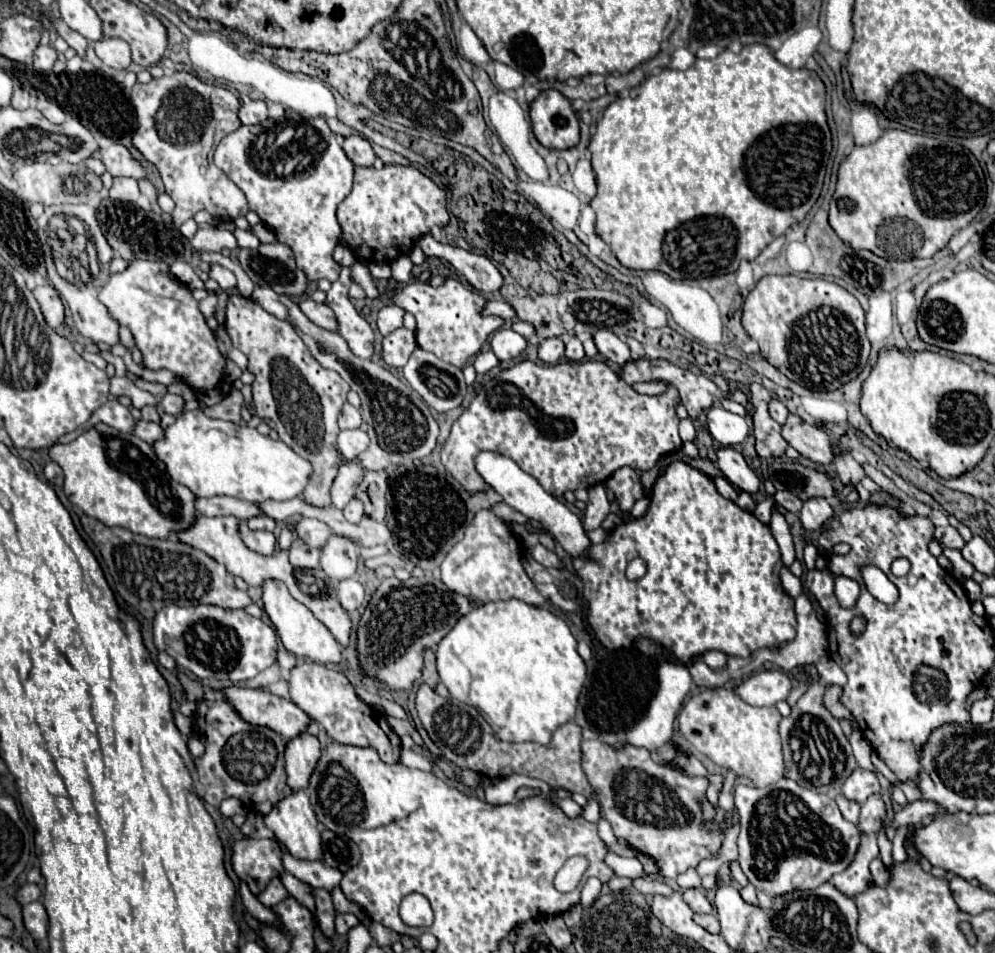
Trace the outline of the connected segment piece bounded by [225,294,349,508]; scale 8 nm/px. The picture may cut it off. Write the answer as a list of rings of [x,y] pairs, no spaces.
[[[239,294],[229,296],[225,328],[233,346],[249,358],[249,372],[255,374],[253,402],[257,416],[275,422],[279,438],[313,462],[313,478],[303,492],[305,502],[327,508],[331,504],[329,488],[343,462],[343,456],[335,448],[335,438],[339,434],[337,416],[349,392],[347,382],[337,372],[325,370],[309,354],[289,322],[277,320],[251,298]]]

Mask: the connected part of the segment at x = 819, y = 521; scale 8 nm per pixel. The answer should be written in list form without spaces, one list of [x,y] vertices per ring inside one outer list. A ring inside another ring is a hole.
[[[809,498],[801,510],[801,522],[807,530],[821,530],[833,516],[833,510],[825,498]]]

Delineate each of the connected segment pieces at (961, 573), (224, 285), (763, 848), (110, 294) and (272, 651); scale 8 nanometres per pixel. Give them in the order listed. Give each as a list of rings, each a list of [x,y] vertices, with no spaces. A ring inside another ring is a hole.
[[[943,548],[943,556],[951,562],[953,568],[953,576],[963,584],[965,580],[971,578],[971,574],[975,572],[975,568],[961,556],[959,550],[951,550],[951,548]]]
[[[215,264],[215,266],[211,268],[209,278],[213,278],[213,280],[221,286],[221,290],[231,290],[231,288],[235,288],[235,286],[237,286],[235,274],[233,274],[231,270],[227,270],[227,268],[223,268],[223,266],[219,266],[219,264]]]
[[[781,778],[767,788],[747,788],[739,784],[735,788],[735,808],[741,818],[737,862],[757,892],[765,892],[771,898],[791,894],[795,890],[813,890],[823,882],[829,882],[835,874],[843,872],[853,862],[859,848],[859,828],[841,818],[841,812],[831,796],[801,790],[801,786],[787,778]]]
[[[133,260],[125,272],[111,274],[109,282],[101,288],[99,298],[101,302],[105,302],[105,306],[109,306],[109,312],[113,314],[113,318],[117,318],[119,324],[125,324],[131,330],[135,344],[139,346],[143,354],[145,368],[149,370],[167,368],[197,392],[207,392],[207,390],[217,388],[225,372],[225,358],[219,352],[215,332],[205,324],[205,316],[199,312],[199,304],[193,298],[191,290],[169,276],[167,264],[149,262],[149,260]]]
[[[165,606],[153,622],[155,646],[161,652],[167,652],[177,666],[191,670],[201,680],[231,680],[241,682],[255,678],[261,670],[269,668],[277,658],[277,636],[269,624],[259,618],[249,616],[245,610],[225,610],[219,606]]]

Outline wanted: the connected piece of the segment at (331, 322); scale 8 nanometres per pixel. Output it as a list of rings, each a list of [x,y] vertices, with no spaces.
[[[309,298],[309,300],[303,300],[299,306],[301,306],[301,310],[305,312],[305,316],[307,316],[311,322],[315,322],[317,326],[321,326],[321,328],[325,328],[325,330],[337,332],[337,328],[339,328],[337,318],[335,318],[333,310],[331,310],[327,304],[317,304],[317,302],[313,302],[313,300]]]

